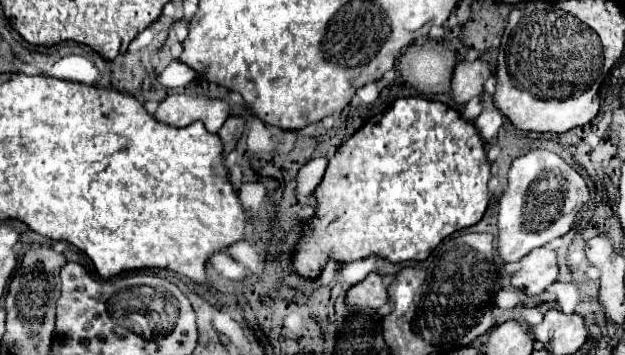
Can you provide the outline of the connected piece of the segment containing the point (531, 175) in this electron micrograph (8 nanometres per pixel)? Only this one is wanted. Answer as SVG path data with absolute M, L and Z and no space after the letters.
M533 149L513 161L509 169L509 185L499 201L499 239L497 251L505 263L521 261L527 253L569 233L577 213L589 201L585 179L553 151Z

